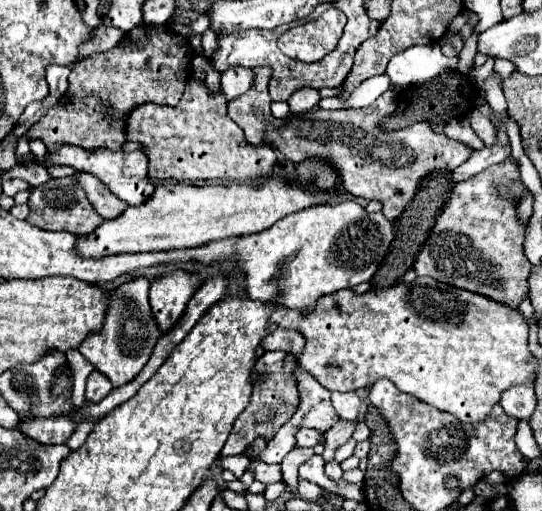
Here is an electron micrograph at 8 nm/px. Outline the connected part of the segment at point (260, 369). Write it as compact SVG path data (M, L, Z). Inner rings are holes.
M266 352L258 358L258 364L254 368L254 380L252 380L252 398L246 410L238 416L232 434L228 436L228 442L224 444L222 456L242 454L254 438L264 436L272 440L272 436L290 420L298 406L298 394L296 394L296 380L292 376L294 368L294 356L288 352Z

